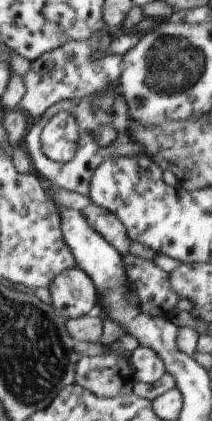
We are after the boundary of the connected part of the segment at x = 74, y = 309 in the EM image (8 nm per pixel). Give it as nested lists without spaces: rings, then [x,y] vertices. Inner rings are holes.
[[[77,266],[57,275],[49,290],[55,310],[61,310],[67,319],[92,314],[97,306],[96,287]]]

